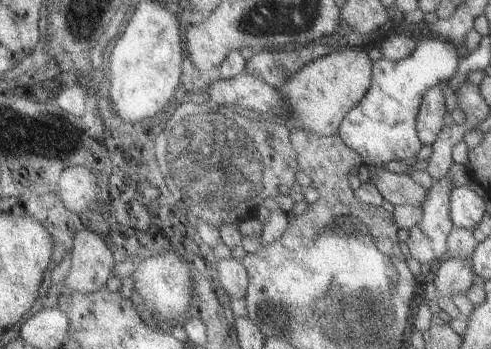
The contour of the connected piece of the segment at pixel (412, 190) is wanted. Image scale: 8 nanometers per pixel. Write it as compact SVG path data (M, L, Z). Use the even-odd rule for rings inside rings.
M366 165L368 181L377 187L385 201L391 205L411 205L423 209L423 201L427 197L427 186L414 182L407 174L394 173L377 167Z

